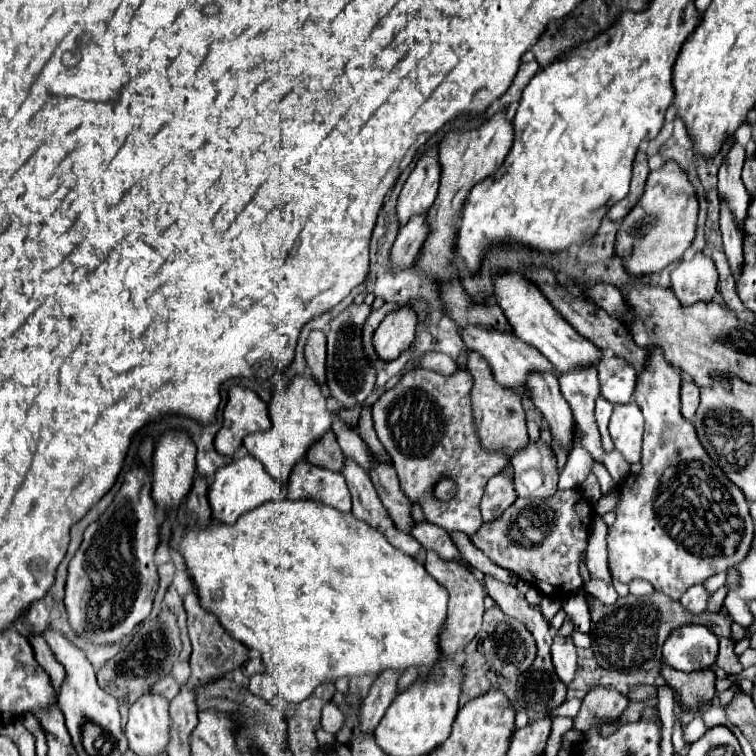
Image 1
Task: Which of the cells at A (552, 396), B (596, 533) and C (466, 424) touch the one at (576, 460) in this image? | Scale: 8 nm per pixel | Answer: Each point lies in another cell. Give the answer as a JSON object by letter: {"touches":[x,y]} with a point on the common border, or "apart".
{"A":{"touches":[572,443]},"B":"apart","C":"apart"}

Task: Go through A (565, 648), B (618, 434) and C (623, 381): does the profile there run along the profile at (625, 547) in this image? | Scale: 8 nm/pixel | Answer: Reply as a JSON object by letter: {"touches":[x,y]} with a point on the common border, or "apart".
{"A":"apart","B":{"touches":[643,426]},"C":{"touches":[636,384]}}

